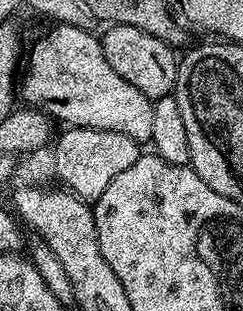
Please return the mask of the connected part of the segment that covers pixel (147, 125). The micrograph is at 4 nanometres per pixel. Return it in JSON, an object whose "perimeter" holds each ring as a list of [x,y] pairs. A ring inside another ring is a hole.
{"perimeter":[[[64,23],[50,27],[45,35],[33,41],[29,51],[27,48],[26,62],[18,79],[19,98],[53,120],[61,119],[68,127],[126,133],[136,143],[147,144],[154,129],[153,100],[114,73],[102,53],[99,38],[91,30]]]}

